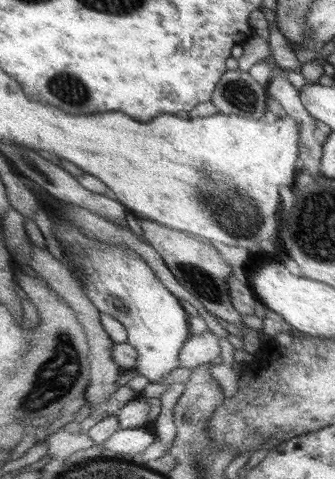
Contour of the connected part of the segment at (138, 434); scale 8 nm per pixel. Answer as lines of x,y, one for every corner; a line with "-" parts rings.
144,427
118,430
116,435
108,438
105,447
107,454
129,454
140,458
141,455
159,439
157,434
148,432

